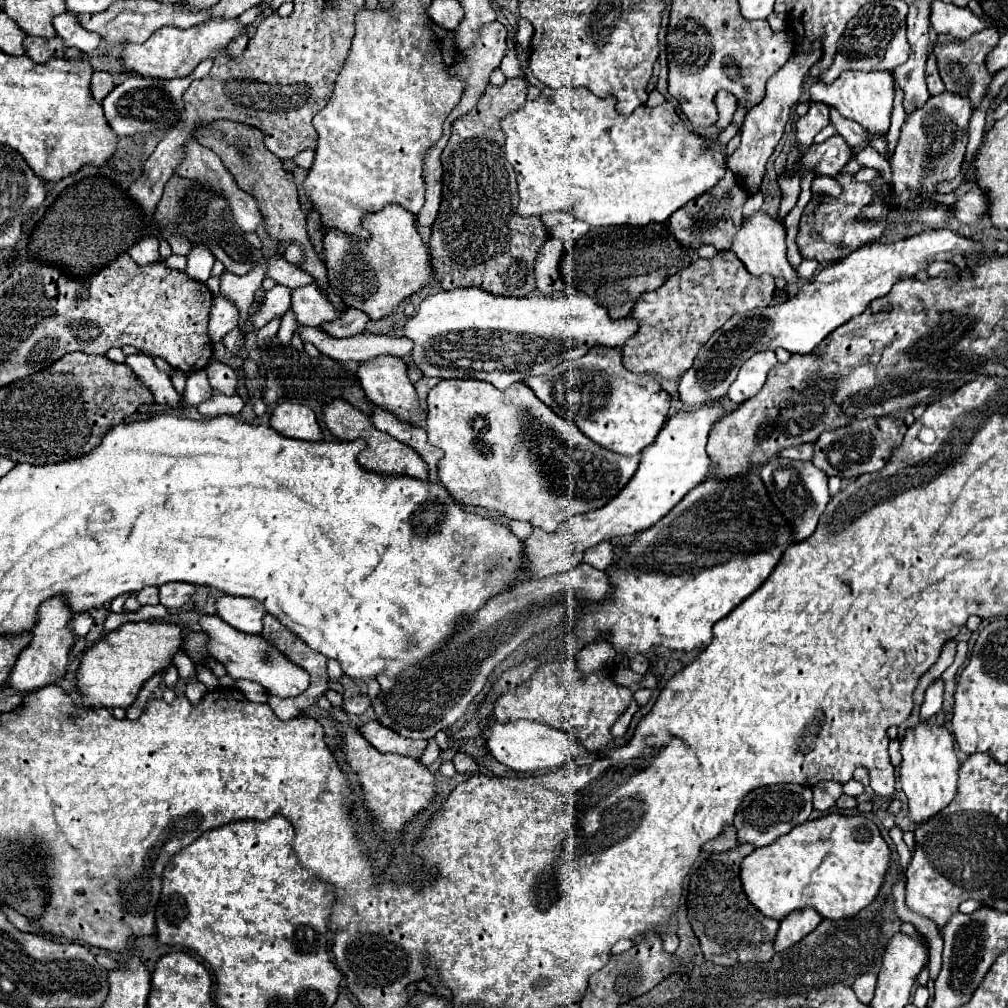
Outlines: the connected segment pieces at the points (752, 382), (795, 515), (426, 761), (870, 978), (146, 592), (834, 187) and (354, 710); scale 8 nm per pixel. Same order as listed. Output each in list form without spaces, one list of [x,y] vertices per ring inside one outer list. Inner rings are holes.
[[[765,350],[765,352],[757,352],[755,356],[751,356],[739,370],[739,376],[735,380],[733,386],[729,386],[729,398],[733,402],[745,402],[747,398],[755,396],[765,380],[769,370],[777,364],[777,356],[773,350]]]
[[[773,456],[763,468],[761,468],[761,478],[771,494],[771,500],[775,500],[775,506],[783,512],[787,522],[793,524],[795,530],[795,540],[801,542],[805,540],[819,522],[819,516],[823,514],[827,502],[829,502],[829,492],[827,492],[827,474],[819,468],[813,466],[813,462],[801,462],[801,460],[791,460],[783,456]]]
[[[431,738],[429,744],[427,744],[427,748],[425,748],[425,752],[423,752],[423,766],[429,766],[439,754],[441,754],[441,748],[437,746],[435,738]]]
[[[863,974],[859,976],[855,982],[853,982],[853,992],[855,996],[863,1002],[863,1004],[869,1004],[871,998],[873,998],[873,992],[875,992],[875,982],[877,982],[877,976],[875,974]]]
[[[143,588],[137,594],[139,604],[159,604],[159,590],[157,588]]]
[[[817,176],[812,182],[811,191],[812,194],[819,191],[827,192],[832,197],[837,198],[841,194],[842,188],[840,184],[830,176]]]
[[[353,696],[353,698],[345,698],[341,708],[349,714],[363,714],[369,704],[371,704],[371,700],[367,696]]]

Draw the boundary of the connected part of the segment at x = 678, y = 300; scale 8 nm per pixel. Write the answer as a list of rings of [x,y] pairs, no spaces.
[[[719,252],[713,260],[695,260],[653,292],[637,298],[629,318],[637,320],[637,332],[621,346],[623,366],[635,374],[679,380],[693,364],[699,348],[733,314],[769,306],[775,278],[751,276],[733,252]]]

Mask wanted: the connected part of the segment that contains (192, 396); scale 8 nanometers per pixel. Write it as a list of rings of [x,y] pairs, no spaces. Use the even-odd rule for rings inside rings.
[[[205,370],[192,372],[186,381],[183,393],[185,407],[198,406],[202,401],[210,398],[211,395],[212,388]]]

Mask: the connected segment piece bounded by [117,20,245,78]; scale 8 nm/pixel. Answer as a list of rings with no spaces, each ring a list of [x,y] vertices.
[[[237,20],[231,22],[205,22],[203,26],[193,26],[187,30],[175,28],[175,26],[165,26],[151,34],[151,38],[143,44],[133,44],[133,42],[123,42],[123,52],[117,58],[121,66],[129,72],[141,74],[141,76],[151,76],[151,78],[177,78],[177,76],[189,76],[197,64],[203,58],[217,56],[219,50],[227,48],[229,42],[243,30],[245,26],[239,24]]]

